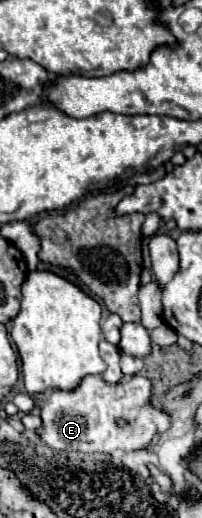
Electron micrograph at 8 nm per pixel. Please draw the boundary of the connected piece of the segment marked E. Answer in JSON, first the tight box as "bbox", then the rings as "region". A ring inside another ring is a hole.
{"bbox":[38,374,170,452],"region":[[[140,374],[118,384],[108,384],[102,376],[88,376],[80,388],[72,392],[54,392],[44,400],[40,410],[44,430],[40,430],[38,436],[58,452],[132,452],[146,448],[156,434],[170,428],[168,414],[150,406],[150,388],[150,380]],[[114,418],[126,418],[130,424],[118,428]]]}

